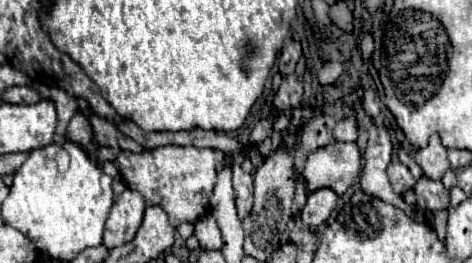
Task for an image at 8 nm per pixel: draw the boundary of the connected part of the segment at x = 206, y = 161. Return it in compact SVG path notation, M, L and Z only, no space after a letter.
M168 145L144 151L144 155L122 151L114 165L124 175L128 187L144 195L146 205L162 205L170 217L170 223L178 227L184 221L196 223L200 217L208 213L212 187L216 183L216 171L222 161L226 161L226 155L222 151Z

